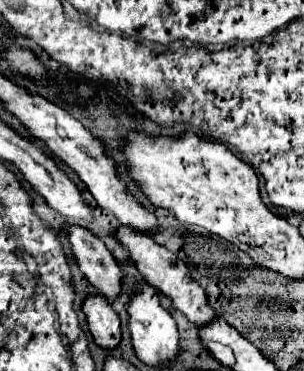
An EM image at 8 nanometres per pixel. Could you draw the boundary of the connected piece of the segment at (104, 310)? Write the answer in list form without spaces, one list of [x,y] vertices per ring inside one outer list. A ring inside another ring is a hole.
[[[87,294],[81,304],[81,310],[87,316],[89,332],[93,334],[95,344],[107,350],[115,348],[121,340],[121,322],[119,316],[113,312],[109,300],[101,294]]]

